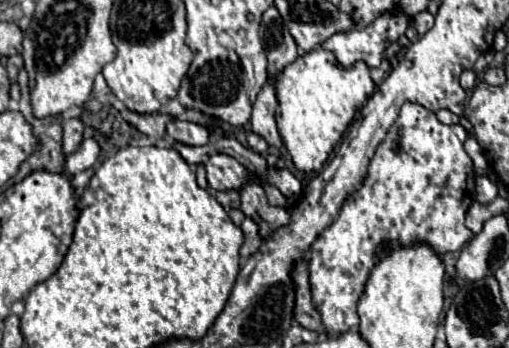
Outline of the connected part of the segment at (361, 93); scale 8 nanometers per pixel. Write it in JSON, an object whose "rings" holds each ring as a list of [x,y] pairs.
{"rings":[[[316,47],[290,63],[290,67],[286,67],[276,79],[276,121],[296,169],[320,171],[332,155],[336,143],[342,139],[356,111],[372,93],[374,81],[368,65],[362,61],[342,67],[326,49]]]}

